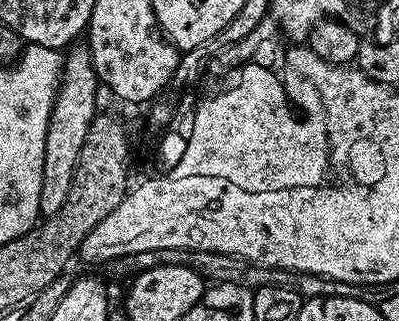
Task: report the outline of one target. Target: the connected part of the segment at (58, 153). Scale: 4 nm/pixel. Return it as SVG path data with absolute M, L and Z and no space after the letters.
M80 44L65 50L62 83L58 87L52 115L48 119L48 131L44 139L44 171L40 179L38 204L39 214L43 218L56 215L56 211L64 207L64 199L68 199L68 191L72 191L72 175L76 175L76 159L80 159L80 147L84 147L84 139L88 139L88 131L100 109L100 82L90 58L89 48L85 44Z

